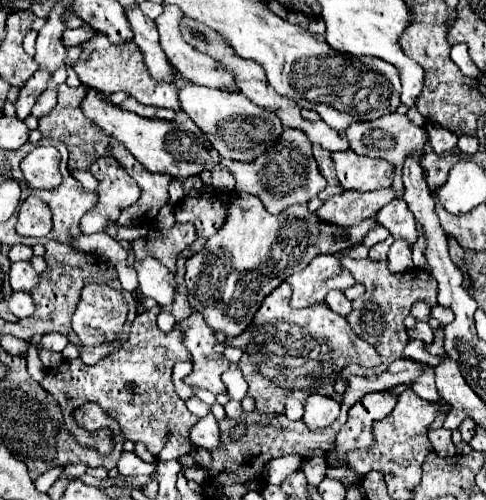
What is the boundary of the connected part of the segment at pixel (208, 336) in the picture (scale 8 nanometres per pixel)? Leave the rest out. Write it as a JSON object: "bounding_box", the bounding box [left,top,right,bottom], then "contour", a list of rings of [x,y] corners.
{"bounding_box":[175,312,231,394],"contour":[[[193,312],[189,318],[177,322],[175,328],[183,332],[185,348],[193,356],[191,358],[193,372],[185,376],[183,382],[193,388],[205,388],[213,394],[221,394],[225,390],[221,374],[229,368],[231,362],[213,350],[215,346],[213,330],[205,324],[199,312]]]}

